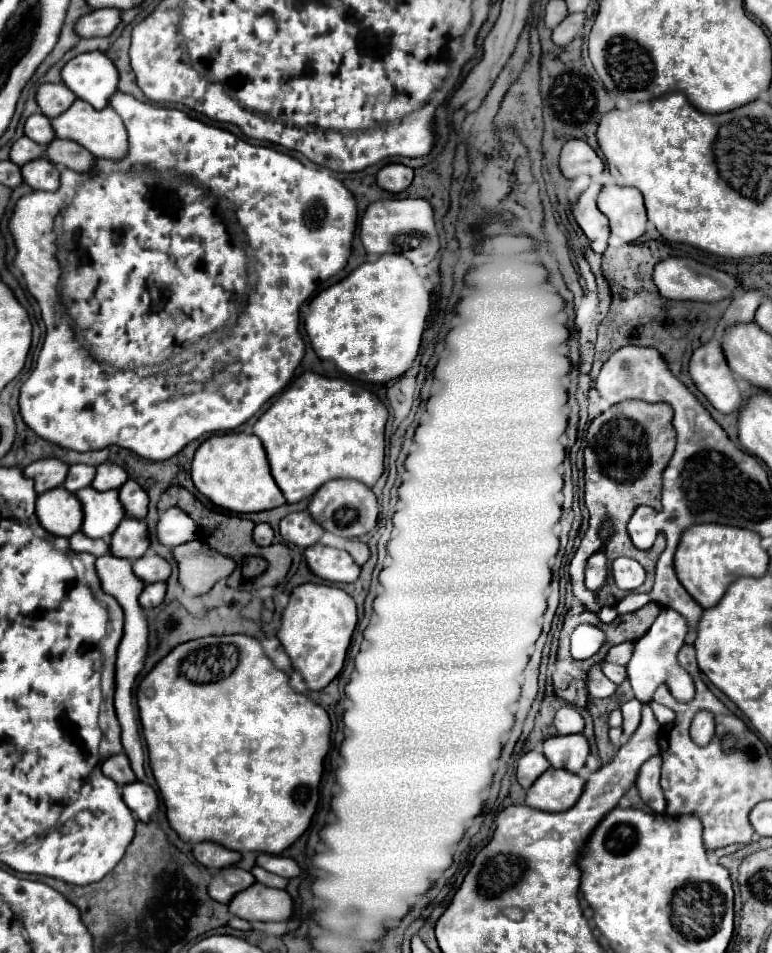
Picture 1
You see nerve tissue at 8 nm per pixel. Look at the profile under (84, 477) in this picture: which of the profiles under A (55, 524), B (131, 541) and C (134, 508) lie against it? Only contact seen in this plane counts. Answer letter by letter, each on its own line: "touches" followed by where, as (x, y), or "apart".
A: touches (68, 490)
B: apart
C: apart

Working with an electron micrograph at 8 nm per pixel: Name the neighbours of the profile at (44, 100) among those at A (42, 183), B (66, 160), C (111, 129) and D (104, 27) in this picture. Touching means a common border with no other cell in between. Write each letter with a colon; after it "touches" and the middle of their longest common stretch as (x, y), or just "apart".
A: apart
B: apart
C: touches (64, 111)
D: apart

